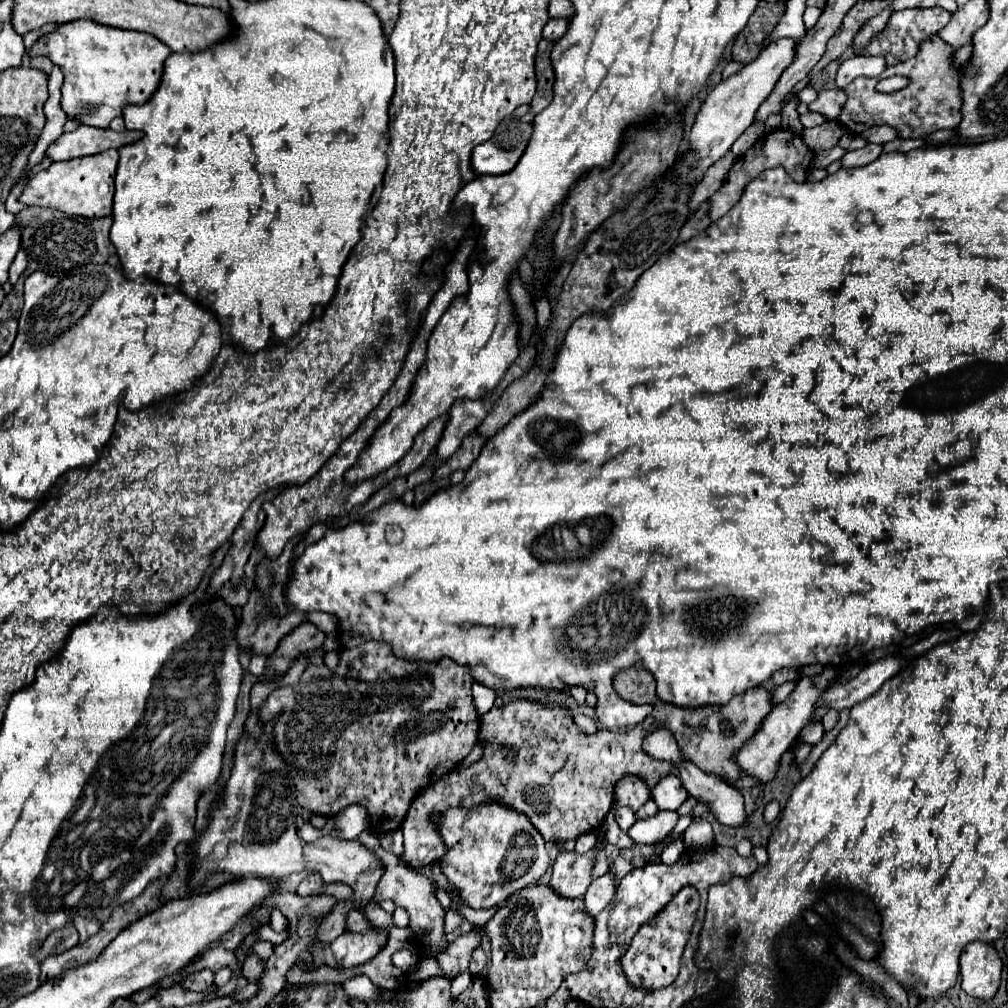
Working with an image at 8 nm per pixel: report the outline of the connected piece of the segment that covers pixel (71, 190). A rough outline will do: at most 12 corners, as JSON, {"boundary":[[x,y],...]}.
{"boundary":[[115,149],[51,163],[25,205],[71,215],[113,213]]}

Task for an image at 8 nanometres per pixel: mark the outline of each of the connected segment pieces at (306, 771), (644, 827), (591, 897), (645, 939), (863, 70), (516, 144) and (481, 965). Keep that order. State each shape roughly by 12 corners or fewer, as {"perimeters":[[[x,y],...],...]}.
{"perimeters":[[[367,641],[261,707],[299,805],[375,833],[479,739],[469,667]],[[659,811],[637,819],[627,833],[635,843],[653,845],[669,835],[679,817]],[[613,875],[595,879],[585,893],[587,911],[597,917],[615,895]],[[685,885],[633,937],[621,959],[633,987],[663,989],[699,907]],[[855,55],[837,71],[837,87],[845,89],[857,77],[879,77],[883,57]],[[505,117],[473,149],[475,175],[511,171],[523,155],[531,123]],[[481,947],[471,955],[469,971],[479,975],[487,967],[487,955]]]}

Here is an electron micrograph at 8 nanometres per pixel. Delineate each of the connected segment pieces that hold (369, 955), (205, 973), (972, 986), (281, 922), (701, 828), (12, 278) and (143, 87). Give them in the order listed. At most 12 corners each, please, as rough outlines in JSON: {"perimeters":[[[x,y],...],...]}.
{"perimeters":[[[385,929],[347,931],[331,943],[339,969],[365,965],[387,943]],[[203,971],[191,975],[183,983],[189,991],[203,991],[213,985],[213,971]],[[967,943],[961,989],[993,999],[1003,961],[989,943]],[[279,909],[271,913],[271,927],[283,933],[289,925]],[[693,818],[683,834],[687,847],[715,843],[711,823]],[[25,251],[17,253],[11,269],[9,283],[17,283],[19,275],[27,267]],[[71,21],[31,49],[63,69],[61,107],[107,129],[157,91],[171,49]]]}

